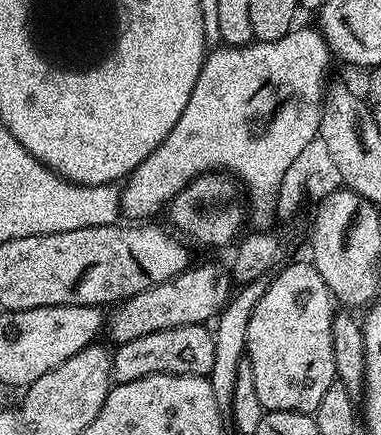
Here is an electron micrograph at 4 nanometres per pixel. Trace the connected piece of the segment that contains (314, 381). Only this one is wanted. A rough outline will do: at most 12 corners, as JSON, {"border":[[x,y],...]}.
{"border":[[310,262],[274,272],[245,359],[264,412],[337,379],[337,304]]}

